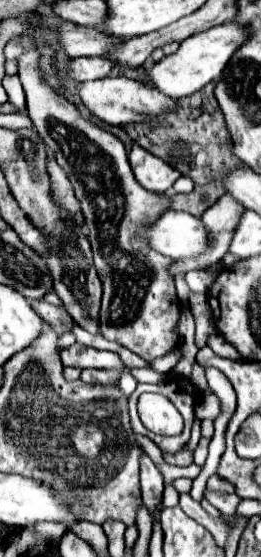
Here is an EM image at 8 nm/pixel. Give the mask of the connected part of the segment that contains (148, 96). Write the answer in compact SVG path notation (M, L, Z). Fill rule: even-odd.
M108 76L108 78L100 78L100 80L92 80L92 82L82 82L82 84L78 84L78 96L80 96L82 104L90 110L92 116L96 116L98 120L112 124L112 126L138 122L146 116L164 112L166 108L174 106L174 100L166 98L164 94L158 94L158 90L150 88L148 84L128 80L126 76L112 76L112 78Z

